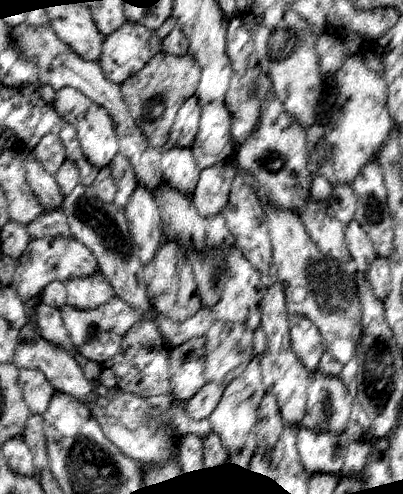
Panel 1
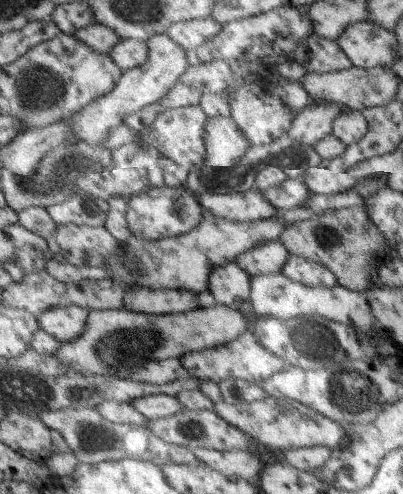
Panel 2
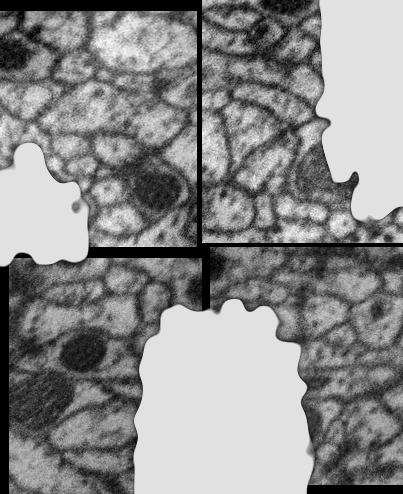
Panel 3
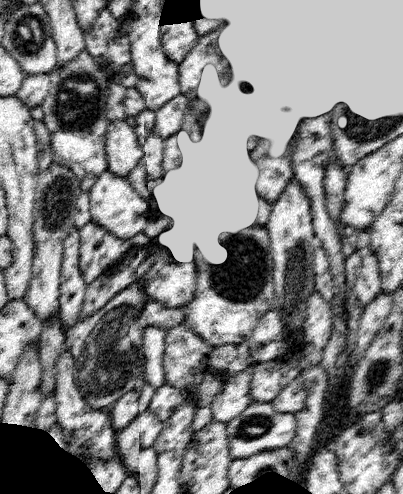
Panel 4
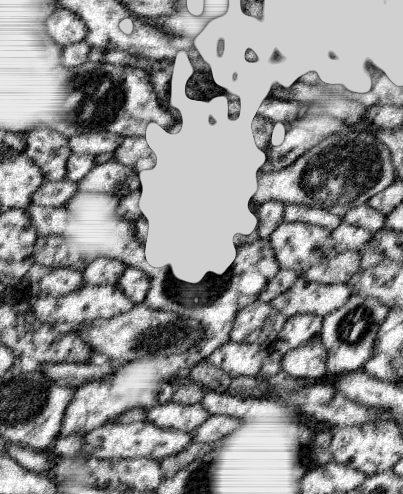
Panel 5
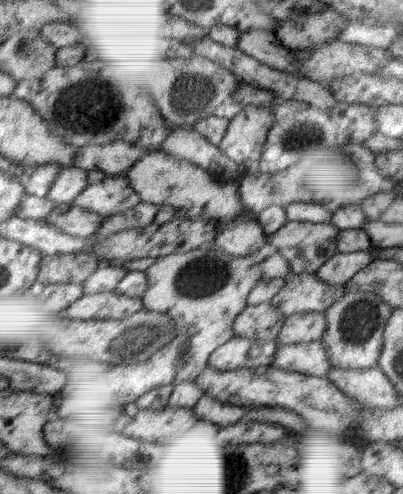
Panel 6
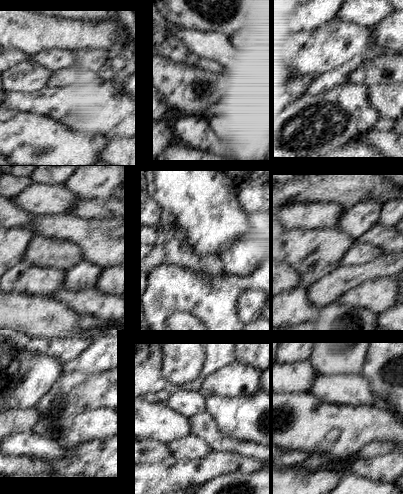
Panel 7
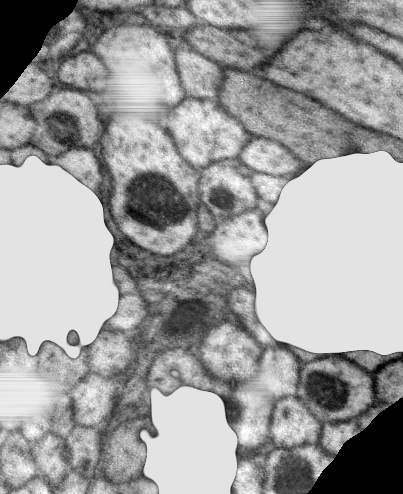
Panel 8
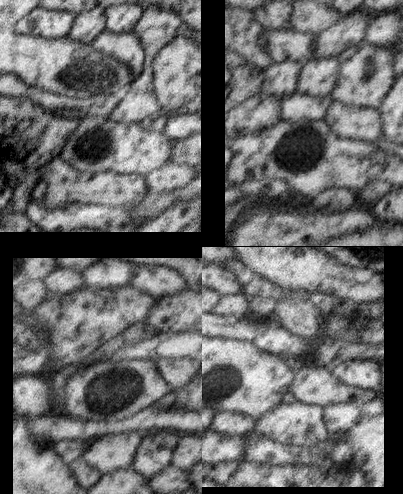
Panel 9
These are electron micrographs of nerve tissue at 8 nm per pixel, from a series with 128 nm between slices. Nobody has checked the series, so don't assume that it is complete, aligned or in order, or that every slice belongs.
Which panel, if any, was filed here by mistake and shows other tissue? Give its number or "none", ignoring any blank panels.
8

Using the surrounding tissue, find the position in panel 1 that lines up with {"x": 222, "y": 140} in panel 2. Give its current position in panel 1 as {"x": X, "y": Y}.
{"x": 92, "y": 285}

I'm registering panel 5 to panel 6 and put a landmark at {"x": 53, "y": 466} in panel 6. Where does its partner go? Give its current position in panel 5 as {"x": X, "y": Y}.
{"x": 67, "y": 466}

